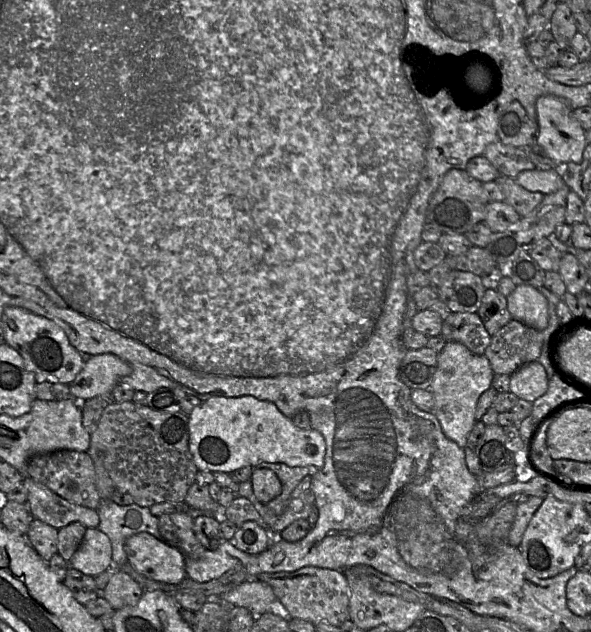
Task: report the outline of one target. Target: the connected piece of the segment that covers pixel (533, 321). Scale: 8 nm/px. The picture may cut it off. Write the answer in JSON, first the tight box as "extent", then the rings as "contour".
{"extent":[507,285,548,331],"contour":[[[516,285],[507,296],[507,309],[512,319],[538,331],[543,331],[548,326],[548,301],[533,286]]]}

